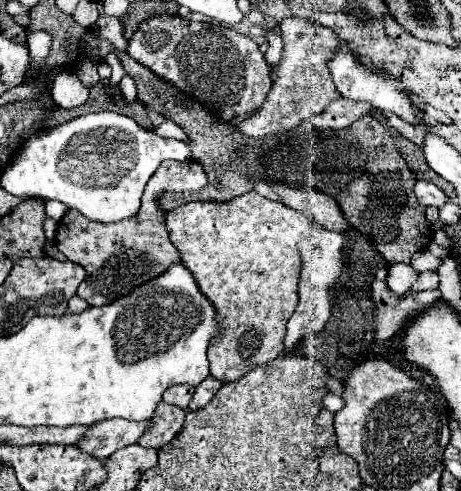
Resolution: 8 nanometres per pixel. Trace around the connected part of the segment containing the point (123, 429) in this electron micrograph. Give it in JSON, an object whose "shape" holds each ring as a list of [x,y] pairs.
{"shape":[[[110,419],[110,421],[98,421],[88,427],[82,441],[76,441],[74,445],[82,449],[82,453],[88,453],[90,457],[108,459],[114,451],[132,445],[138,441],[138,437],[150,429],[150,421],[126,421],[126,419]]]}

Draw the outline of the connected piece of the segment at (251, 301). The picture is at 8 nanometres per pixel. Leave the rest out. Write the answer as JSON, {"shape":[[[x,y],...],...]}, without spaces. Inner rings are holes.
{"shape":[[[256,191],[228,203],[190,201],[166,213],[170,241],[194,275],[200,291],[214,303],[224,333],[210,345],[210,375],[230,383],[284,353],[284,333],[298,303],[298,239],[310,227],[302,213],[270,201]]]}

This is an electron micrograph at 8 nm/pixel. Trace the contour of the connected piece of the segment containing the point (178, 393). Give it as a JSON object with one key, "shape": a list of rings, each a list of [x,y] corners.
{"shape":[[[178,385],[178,387],[170,387],[166,393],[164,393],[164,401],[166,403],[172,403],[180,409],[188,409],[188,403],[192,399],[192,393],[194,393],[194,387],[190,385]]]}

